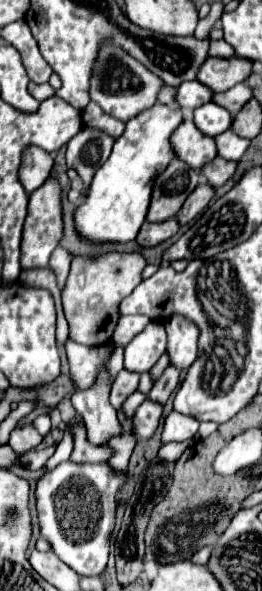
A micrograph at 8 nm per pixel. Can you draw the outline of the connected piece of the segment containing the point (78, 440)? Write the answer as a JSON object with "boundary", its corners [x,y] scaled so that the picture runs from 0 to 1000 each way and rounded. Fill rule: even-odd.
{"boundary":[[[324,724],[279,728],[279,738],[286,738],[286,758],[279,758],[279,768],[263,775],[279,785],[385,785],[385,782],[408,782],[424,775],[416,758],[347,755],[332,748]]]}

